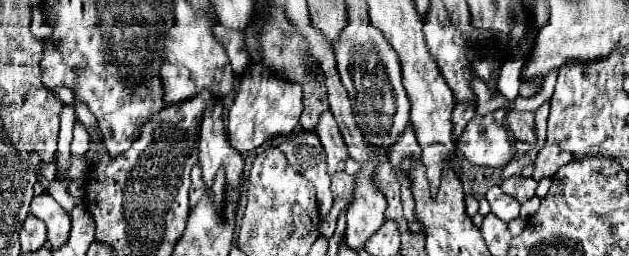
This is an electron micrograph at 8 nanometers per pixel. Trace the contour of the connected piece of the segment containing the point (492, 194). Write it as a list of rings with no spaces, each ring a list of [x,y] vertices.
[[[493,186],[487,194],[485,194],[487,202],[491,204],[491,212],[501,218],[503,222],[511,222],[515,218],[519,218],[519,202],[507,194],[501,192],[499,186]]]

